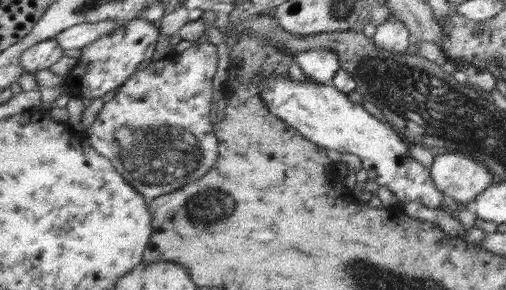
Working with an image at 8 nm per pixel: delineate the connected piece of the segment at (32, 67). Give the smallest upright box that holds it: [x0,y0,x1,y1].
[20,38,65,72]

